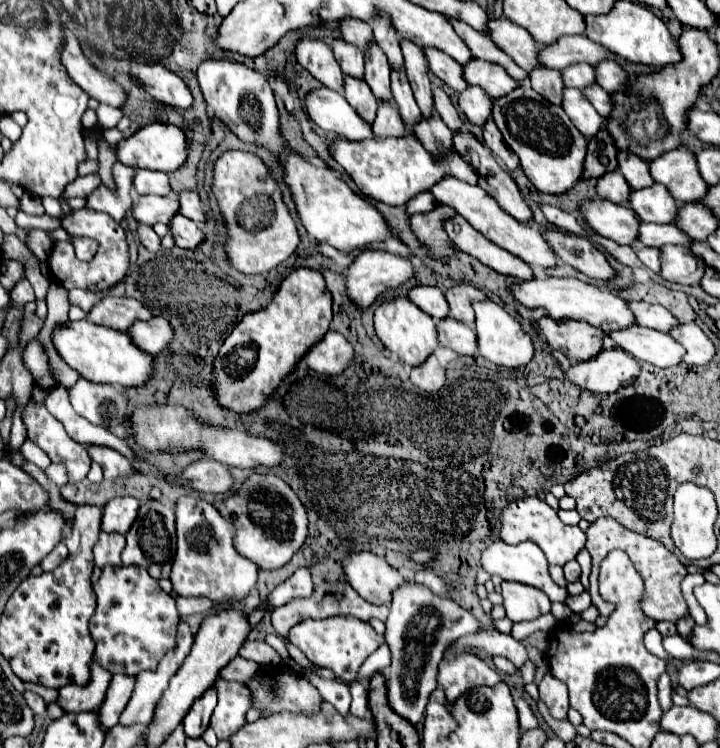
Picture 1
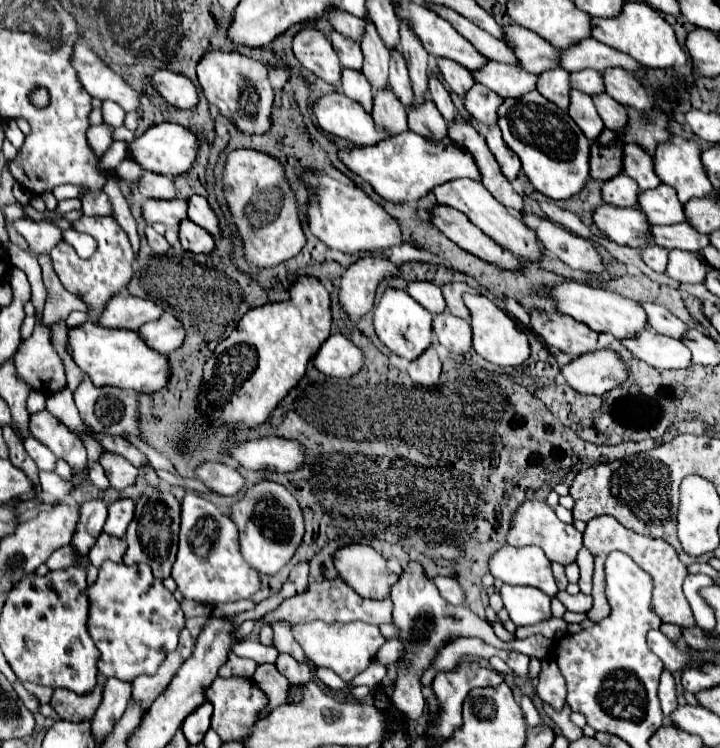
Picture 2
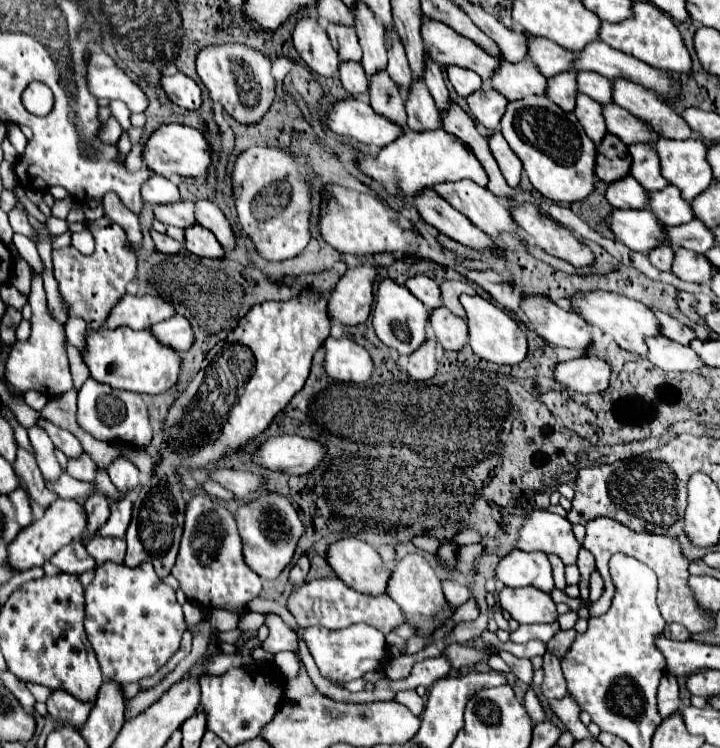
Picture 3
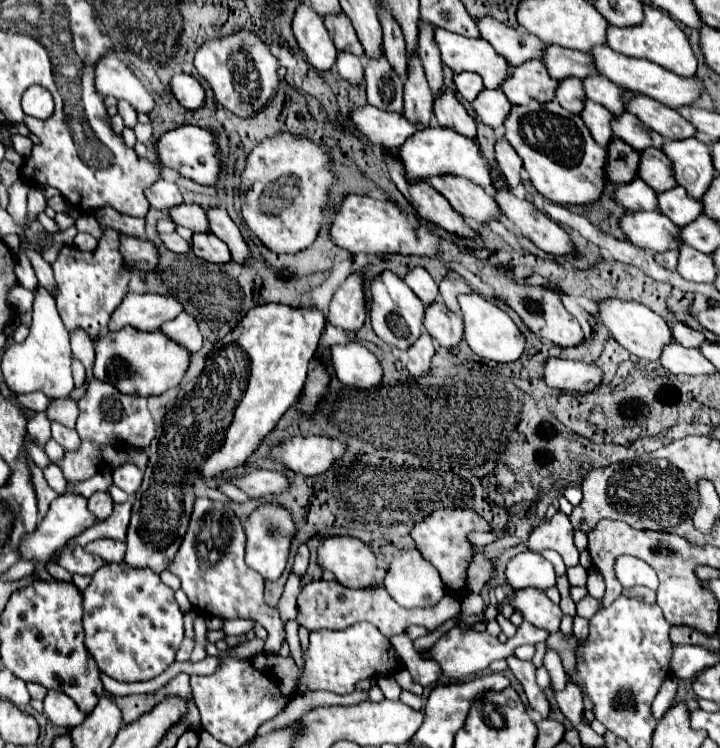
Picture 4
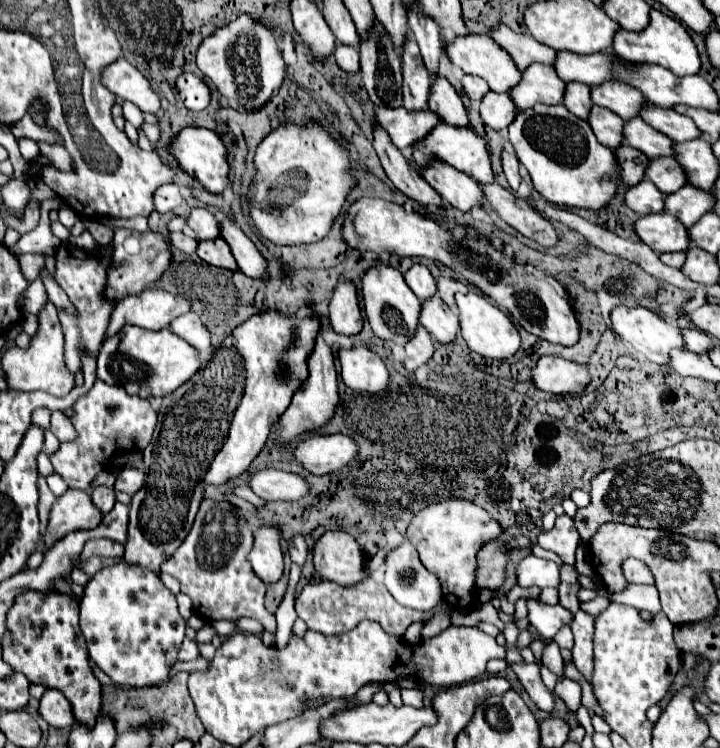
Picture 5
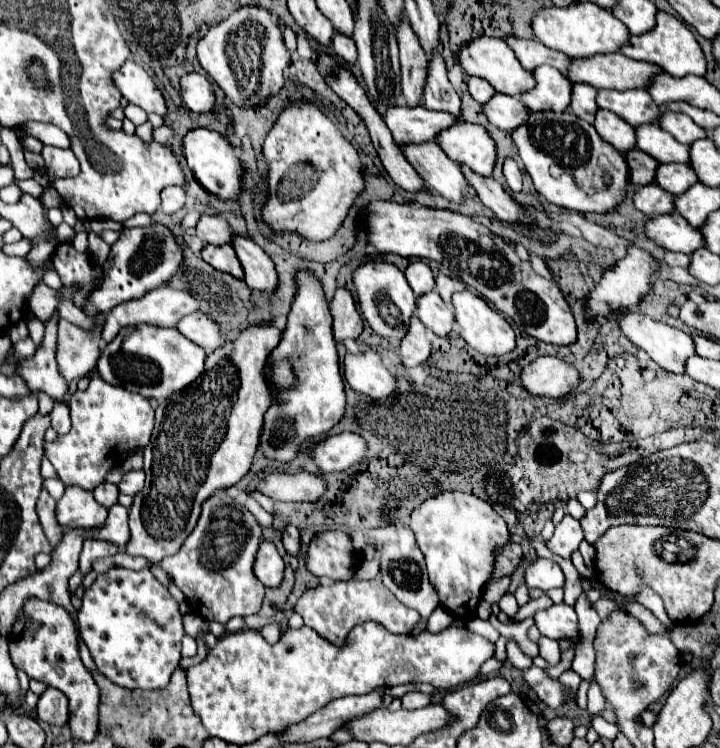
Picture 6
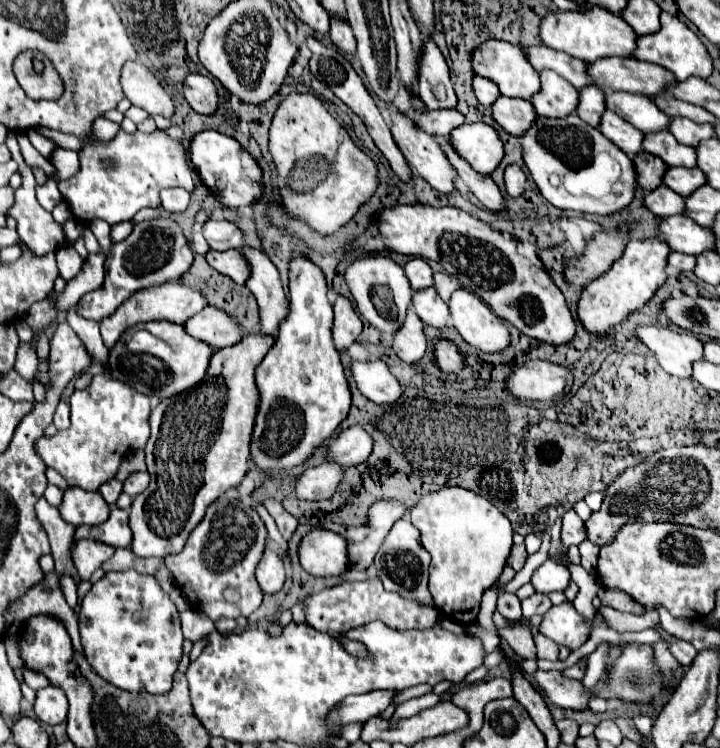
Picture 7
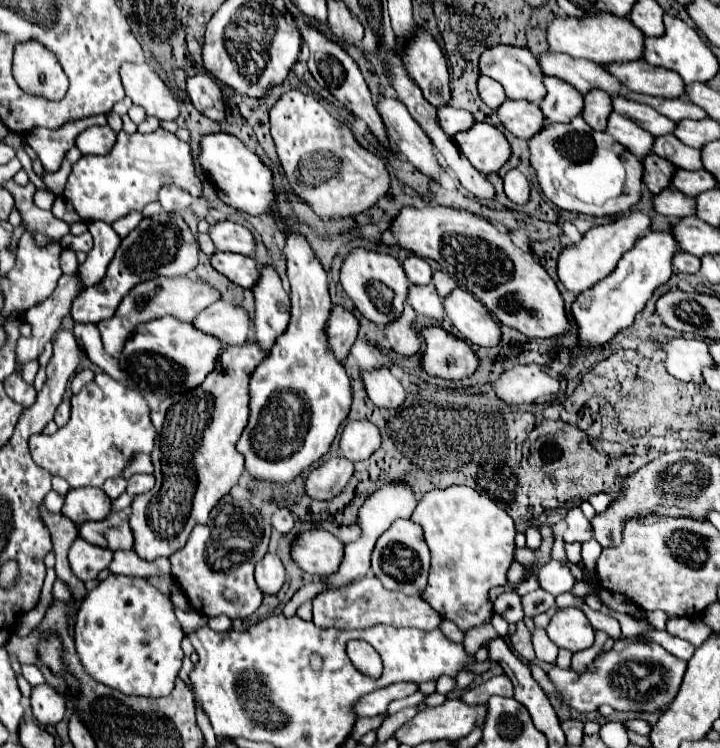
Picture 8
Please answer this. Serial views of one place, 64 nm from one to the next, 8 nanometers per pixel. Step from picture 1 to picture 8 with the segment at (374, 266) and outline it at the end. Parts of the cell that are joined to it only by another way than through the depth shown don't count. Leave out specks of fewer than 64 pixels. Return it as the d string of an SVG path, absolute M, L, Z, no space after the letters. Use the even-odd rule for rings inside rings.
M334 306L326 322L326 338L336 360L340 362L346 360L350 348L356 342L356 334L358 334L358 320L354 318L354 314L340 306Z

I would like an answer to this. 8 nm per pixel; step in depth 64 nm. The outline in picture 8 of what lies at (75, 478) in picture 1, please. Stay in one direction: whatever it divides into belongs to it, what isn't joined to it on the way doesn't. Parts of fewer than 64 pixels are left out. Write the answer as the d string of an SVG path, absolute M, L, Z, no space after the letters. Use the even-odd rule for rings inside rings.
M62 400L62 404L60 404L58 410L56 410L54 422L56 422L58 426L64 426L64 424L68 422L68 418L70 418L70 400Z

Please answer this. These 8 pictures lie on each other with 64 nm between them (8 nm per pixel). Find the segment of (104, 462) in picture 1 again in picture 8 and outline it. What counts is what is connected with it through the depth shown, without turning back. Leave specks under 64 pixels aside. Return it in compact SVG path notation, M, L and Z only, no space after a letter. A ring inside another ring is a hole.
M134 474L130 480L128 480L128 494L130 496L138 496L138 494L144 494L144 492L150 492L156 484L156 478L150 476L150 474Z

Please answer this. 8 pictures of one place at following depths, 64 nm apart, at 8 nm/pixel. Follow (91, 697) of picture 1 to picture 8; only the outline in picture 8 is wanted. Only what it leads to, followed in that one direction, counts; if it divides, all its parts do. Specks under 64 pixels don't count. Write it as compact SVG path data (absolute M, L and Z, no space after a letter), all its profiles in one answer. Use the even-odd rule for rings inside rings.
M40 684L40 686L32 688L30 700L32 700L32 714L34 714L36 722L40 722L42 726L54 726L66 714L64 696L60 696L48 684Z

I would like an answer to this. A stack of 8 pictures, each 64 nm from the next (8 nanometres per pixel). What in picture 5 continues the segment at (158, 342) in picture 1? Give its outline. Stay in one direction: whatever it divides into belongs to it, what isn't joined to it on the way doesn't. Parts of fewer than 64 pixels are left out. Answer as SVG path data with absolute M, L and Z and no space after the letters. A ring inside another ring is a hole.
M188 312L184 316L178 316L172 324L170 330L178 336L182 336L186 342L190 342L196 350L210 350L212 340L210 340L210 330L208 326L200 320L200 316L196 312Z

